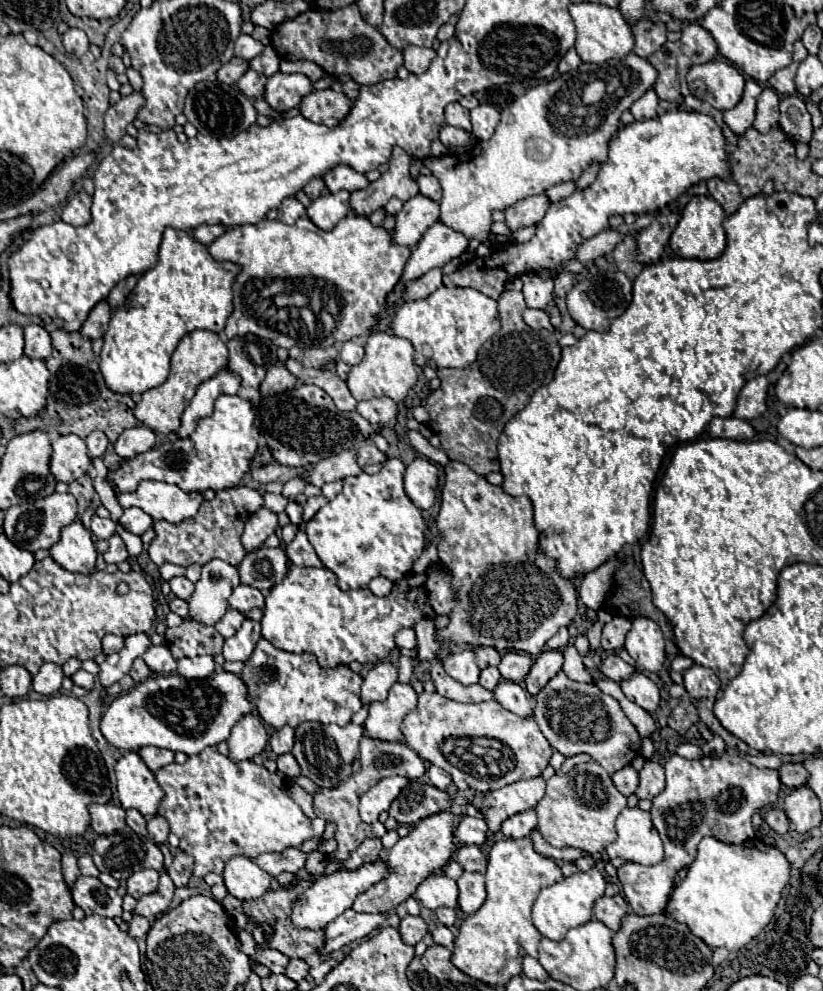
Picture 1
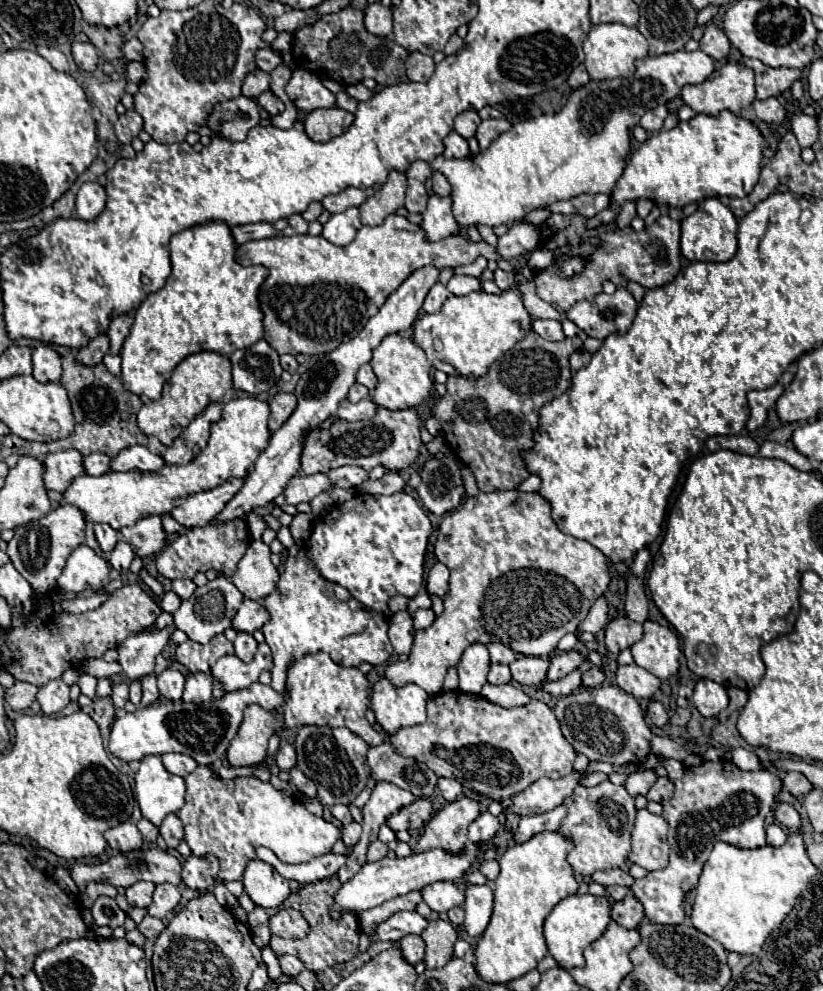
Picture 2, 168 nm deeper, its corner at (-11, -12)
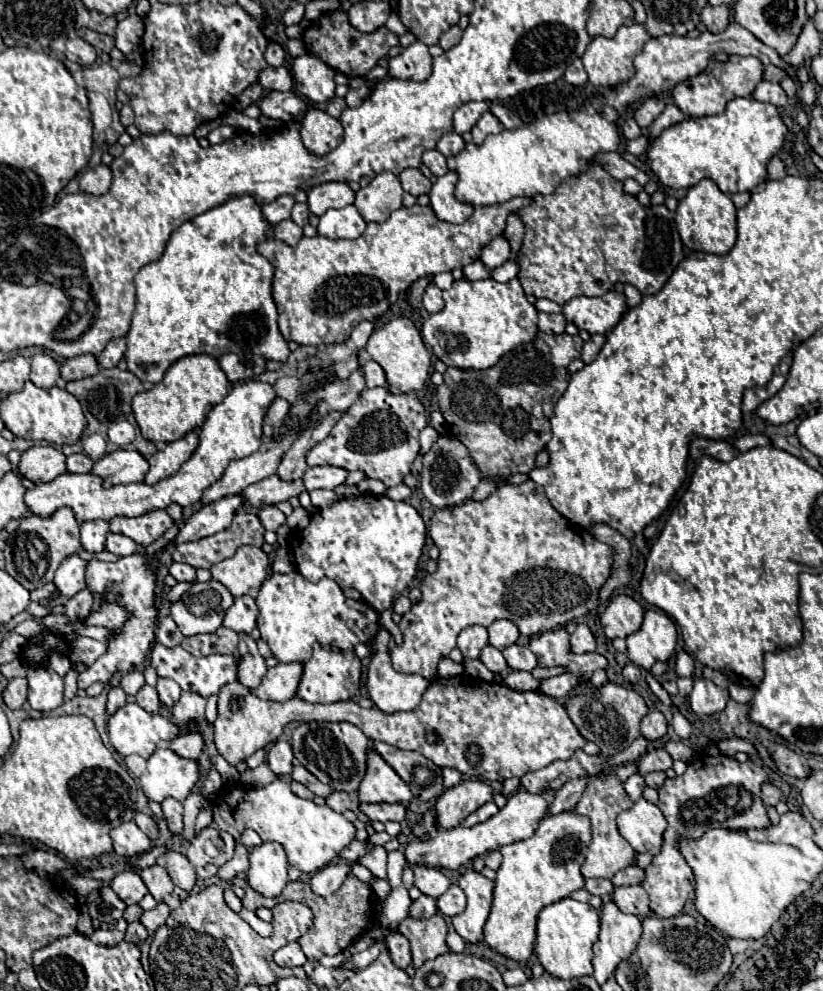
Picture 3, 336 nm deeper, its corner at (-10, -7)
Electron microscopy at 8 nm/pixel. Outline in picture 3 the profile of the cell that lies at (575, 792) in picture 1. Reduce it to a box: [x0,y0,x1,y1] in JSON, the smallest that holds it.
[574,771,636,877]

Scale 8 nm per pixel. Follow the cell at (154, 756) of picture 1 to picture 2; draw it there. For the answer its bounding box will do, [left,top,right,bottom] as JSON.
[161,752,197,776]

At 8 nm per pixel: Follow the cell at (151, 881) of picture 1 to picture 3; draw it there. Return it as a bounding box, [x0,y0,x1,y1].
[112,871,148,905]

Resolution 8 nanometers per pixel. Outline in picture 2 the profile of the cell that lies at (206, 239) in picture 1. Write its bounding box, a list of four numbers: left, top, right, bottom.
[233,222,277,244]

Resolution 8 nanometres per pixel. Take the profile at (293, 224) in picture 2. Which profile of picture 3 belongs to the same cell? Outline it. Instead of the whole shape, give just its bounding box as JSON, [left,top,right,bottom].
[274,219,302,245]

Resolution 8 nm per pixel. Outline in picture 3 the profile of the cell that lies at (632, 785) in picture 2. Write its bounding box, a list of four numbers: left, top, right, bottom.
[638,747,672,777]

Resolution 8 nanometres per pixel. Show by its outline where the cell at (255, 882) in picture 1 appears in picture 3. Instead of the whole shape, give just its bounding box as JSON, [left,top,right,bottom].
[246,841,288,897]

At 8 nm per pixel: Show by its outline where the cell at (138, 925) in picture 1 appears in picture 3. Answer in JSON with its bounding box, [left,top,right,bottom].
[140,903,170,933]

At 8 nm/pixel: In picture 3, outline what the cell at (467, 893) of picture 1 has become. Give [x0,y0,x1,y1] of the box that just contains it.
[452,871,494,941]

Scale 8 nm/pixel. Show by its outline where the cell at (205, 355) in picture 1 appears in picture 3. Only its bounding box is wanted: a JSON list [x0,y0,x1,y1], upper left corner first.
[132,355,232,441]

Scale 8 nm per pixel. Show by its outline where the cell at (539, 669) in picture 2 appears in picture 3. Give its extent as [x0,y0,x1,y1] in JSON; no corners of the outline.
[502,645,538,671]

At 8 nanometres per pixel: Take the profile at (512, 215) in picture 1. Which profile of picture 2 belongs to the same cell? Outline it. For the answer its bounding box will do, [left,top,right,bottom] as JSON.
[497,222,539,260]

